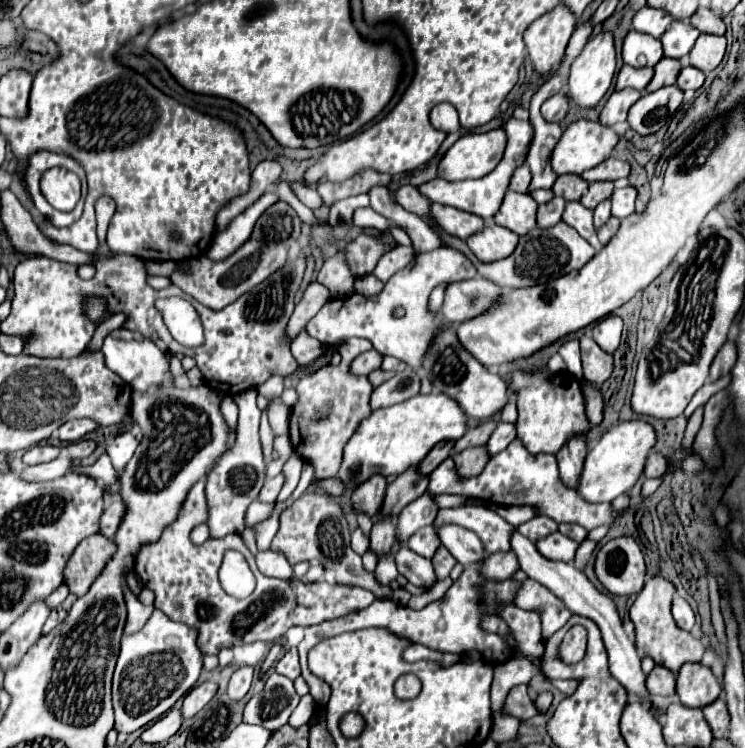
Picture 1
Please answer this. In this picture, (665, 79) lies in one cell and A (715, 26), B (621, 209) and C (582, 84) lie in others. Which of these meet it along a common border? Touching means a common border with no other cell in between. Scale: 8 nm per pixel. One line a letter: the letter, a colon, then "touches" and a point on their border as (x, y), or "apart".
A: apart
B: apart
C: apart

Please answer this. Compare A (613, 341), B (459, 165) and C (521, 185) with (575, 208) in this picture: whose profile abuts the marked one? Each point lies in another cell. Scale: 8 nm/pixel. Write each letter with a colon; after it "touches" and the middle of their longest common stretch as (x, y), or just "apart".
A: apart
B: apart
C: apart

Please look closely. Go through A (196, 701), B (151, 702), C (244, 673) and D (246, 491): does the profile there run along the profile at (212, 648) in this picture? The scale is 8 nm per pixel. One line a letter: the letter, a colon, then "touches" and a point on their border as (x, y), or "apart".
A: apart
B: touches (185, 624)
C: apart
D: touches (205, 500)

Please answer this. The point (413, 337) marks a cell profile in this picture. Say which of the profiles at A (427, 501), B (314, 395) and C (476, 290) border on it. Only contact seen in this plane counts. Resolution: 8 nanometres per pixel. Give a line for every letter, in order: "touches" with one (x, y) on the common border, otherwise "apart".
A: apart
B: touches (358, 337)
C: touches (461, 280)

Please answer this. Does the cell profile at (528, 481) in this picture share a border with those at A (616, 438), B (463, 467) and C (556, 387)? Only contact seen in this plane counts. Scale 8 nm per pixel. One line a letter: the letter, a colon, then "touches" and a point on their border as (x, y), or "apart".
A: touches (588, 500)
B: touches (468, 476)
C: touches (533, 453)

